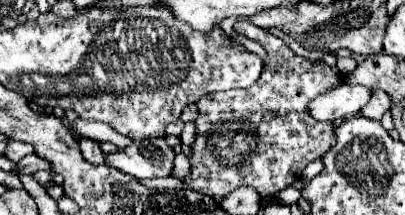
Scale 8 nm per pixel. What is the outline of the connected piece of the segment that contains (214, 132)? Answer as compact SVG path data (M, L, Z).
M242 19L234 25L234 31L240 35L246 35L252 41L260 41L260 45L266 49L268 59L266 59L266 67L260 75L260 79L248 87L248 89L232 89L232 91L220 91L220 93L212 93L212 95L204 95L202 99L198 99L198 139L192 145L192 157L190 157L190 165L192 165L192 173L186 179L188 189L192 191L200 191L204 195L210 197L224 197L226 193L244 187L244 185L252 185L258 195L262 195L264 199L272 197L274 193L278 193L280 189L292 185L296 179L300 179L304 167L316 159L322 159L330 147L336 143L336 133L334 133L334 125L330 121L322 123L316 121L310 111L308 111L308 103L322 95L332 91L334 87L342 85L342 77L340 71L336 67L326 65L322 59L318 61L310 61L306 57L296 55L282 39L274 37L270 31L264 31L256 25L252 25L250 21Z

